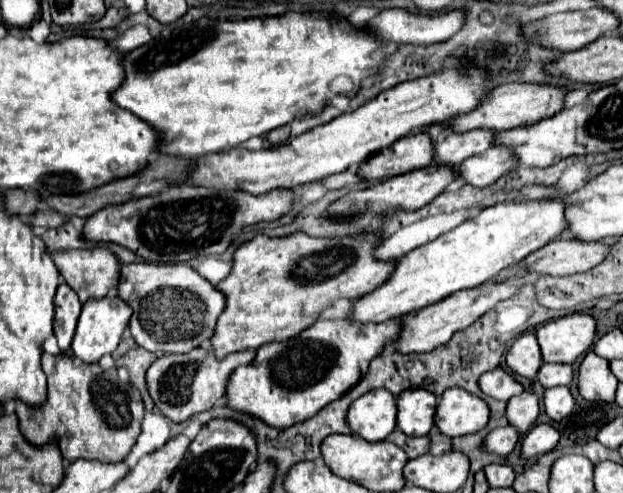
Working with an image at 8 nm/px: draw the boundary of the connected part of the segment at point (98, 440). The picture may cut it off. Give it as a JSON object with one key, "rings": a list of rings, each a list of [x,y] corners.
{"rings":[[[42,354],[42,368],[48,376],[48,400],[40,408],[28,408],[22,402],[16,402],[16,416],[20,424],[22,436],[34,444],[34,446],[46,446],[48,442],[56,440],[58,448],[62,452],[62,458],[66,462],[74,462],[78,458],[86,460],[100,460],[100,462],[122,462],[130,454],[132,446],[138,440],[140,434],[140,422],[144,416],[144,404],[132,400],[132,386],[128,382],[122,382],[116,374],[116,368],[102,370],[98,364],[80,364],[74,366],[72,358],[66,354],[50,356]]]}

